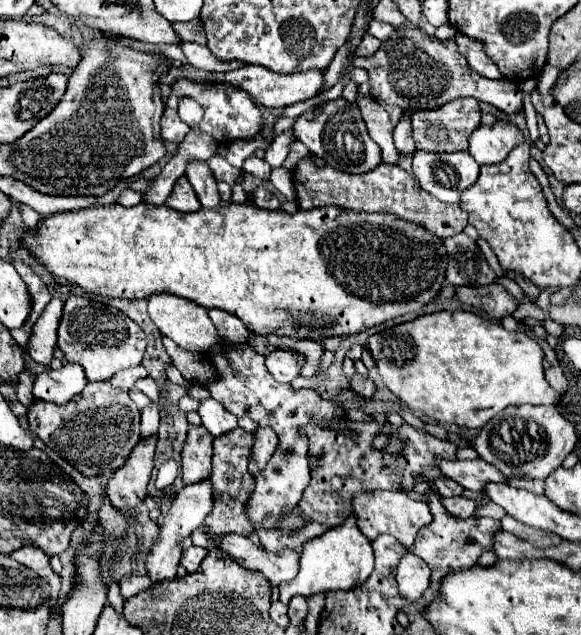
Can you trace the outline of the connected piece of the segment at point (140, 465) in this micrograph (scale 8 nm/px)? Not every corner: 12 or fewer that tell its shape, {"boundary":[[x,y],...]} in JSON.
{"boundary":[[157,438],[139,442],[107,484],[115,508],[147,496]]}

